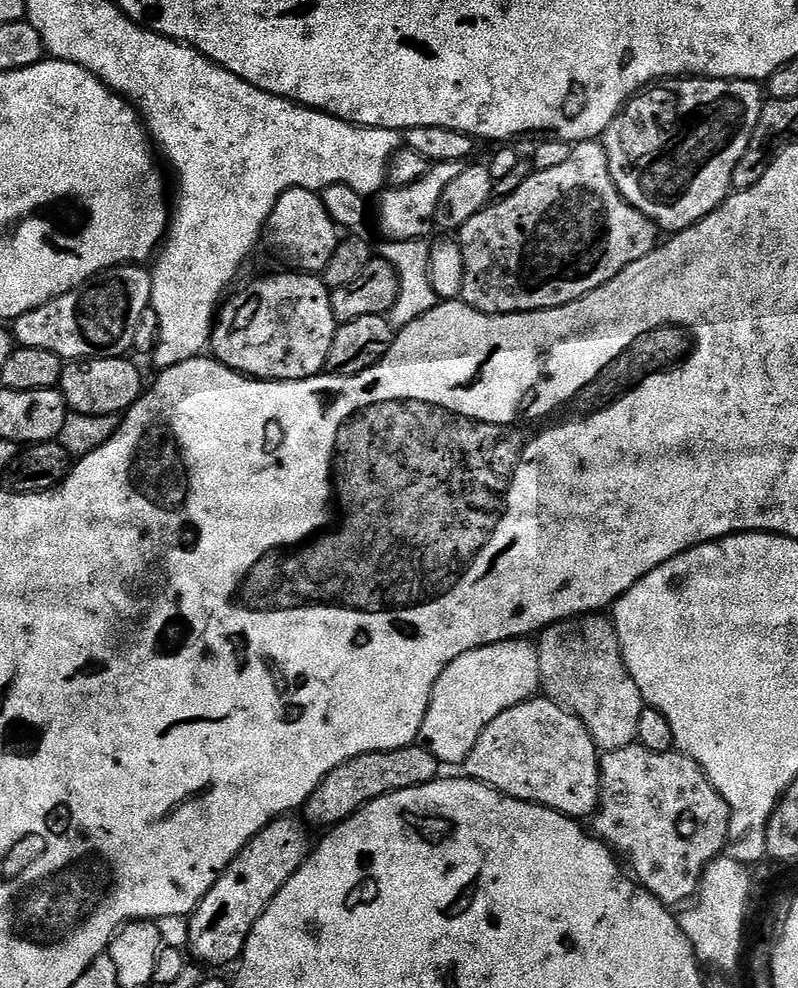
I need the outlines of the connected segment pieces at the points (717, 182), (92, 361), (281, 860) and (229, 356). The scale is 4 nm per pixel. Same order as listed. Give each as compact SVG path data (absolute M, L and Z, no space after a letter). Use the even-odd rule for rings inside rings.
M669 78L663 82L657 82L639 92L625 104L623 110L616 115L614 122L610 122L610 126L605 130L602 137L602 143L606 150L606 158L610 166L610 174L614 178L614 186L622 194L622 198L626 202L630 202L630 206L634 206L644 215L647 220L652 221L657 229L663 230L665 233L675 234L696 224L702 218L706 218L711 212L719 206L723 200L727 200L733 191L732 175L734 174L734 166L738 166L738 158L742 158L742 154L746 154L746 146L750 142L750 134L754 134L754 130L758 126L758 118L762 114L762 88L755 80L710 80L707 78Z
M93 356L65 363L60 392L71 411L91 416L119 417L138 402L146 388L144 376L134 361L124 356Z
M281 818L272 820L261 832L254 834L250 842L226 866L226 870L214 882L212 889L202 898L192 915L187 917L188 948L192 956L201 965L235 965L244 955L244 944L250 938L250 930L262 918L266 906L294 878L297 870L308 860L308 854L314 847L314 840L308 837L309 829L299 819Z
M280 270L273 276L260 276L257 280L249 282L245 288L240 288L232 297L225 299L219 305L218 315L212 325L210 352L221 364L225 364L232 372L241 376L251 376L254 380L305 380L311 376L319 376L326 369L326 354L330 354L330 342L334 342L334 334L338 327L332 309L332 294L327 284L319 275L310 272L297 272L295 270Z

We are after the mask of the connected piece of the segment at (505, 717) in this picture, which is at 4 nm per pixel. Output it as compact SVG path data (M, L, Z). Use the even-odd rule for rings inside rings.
M533 698L518 706L510 706L510 710L502 710L502 714L498 714L498 718L494 718L494 722L482 730L478 742L474 742L474 750L470 750L463 762L462 772L468 779L497 788L507 796L553 808L564 816L588 818L600 804L601 755L590 730L586 730L574 713L553 700Z

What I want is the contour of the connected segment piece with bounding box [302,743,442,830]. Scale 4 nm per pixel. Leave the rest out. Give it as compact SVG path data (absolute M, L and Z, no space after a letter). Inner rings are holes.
M419 743L408 744L404 748L389 752L367 752L355 756L342 762L342 766L330 770L330 774L322 778L314 794L310 794L310 798L303 806L303 823L313 829L320 828L319 830L335 828L337 824L355 814L359 808L374 802L374 798L429 784L441 775L440 771L442 771L440 760L434 758L434 754L430 754L430 750Z

